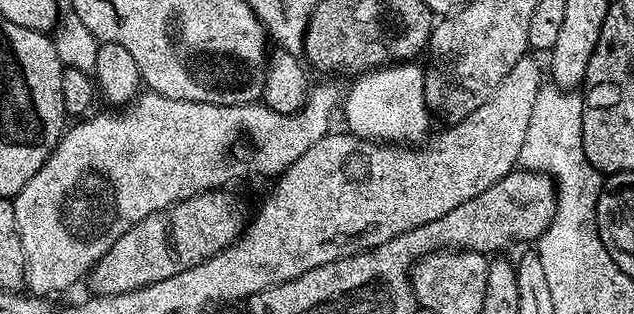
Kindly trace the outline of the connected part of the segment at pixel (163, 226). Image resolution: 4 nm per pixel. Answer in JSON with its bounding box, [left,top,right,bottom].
[88,190,244,296]

